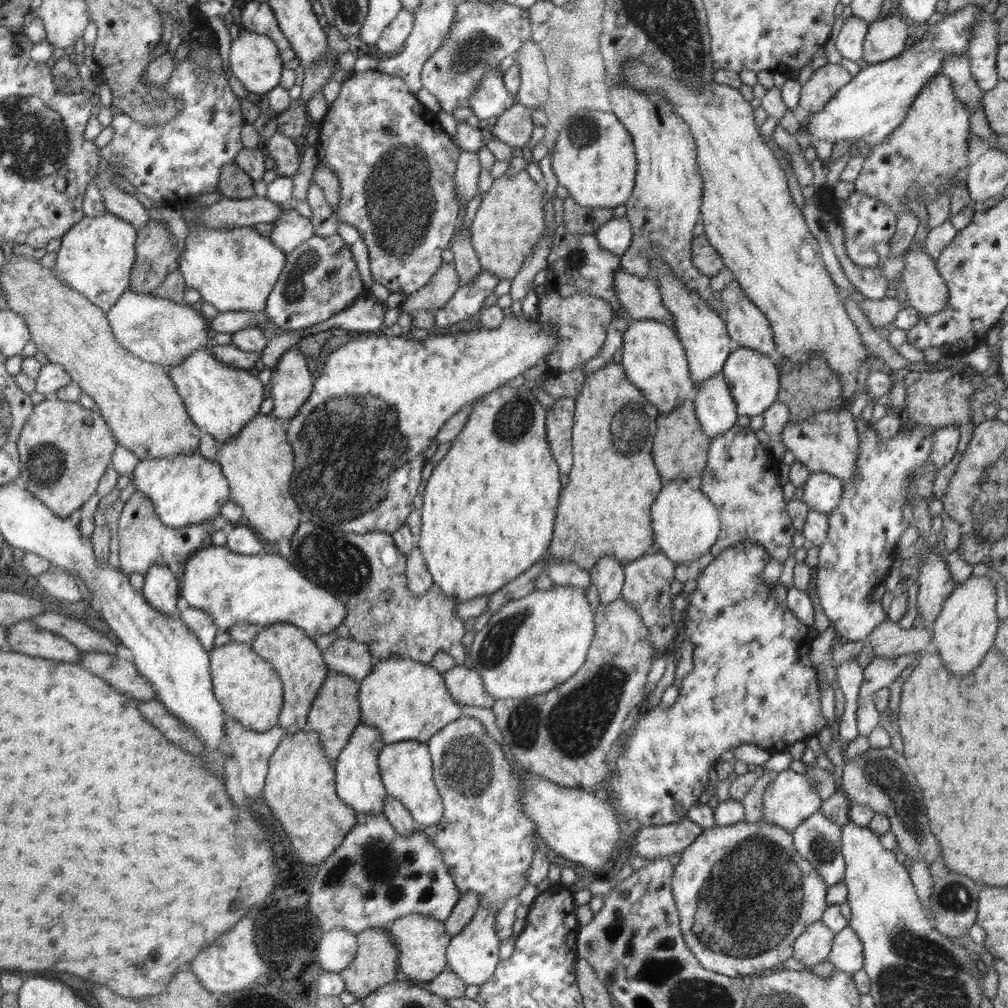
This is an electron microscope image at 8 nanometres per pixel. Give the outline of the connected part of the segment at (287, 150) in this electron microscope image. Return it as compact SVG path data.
M275 133L270 139L266 140L269 158L272 158L276 166L277 176L292 177L298 170L301 163L301 154L298 152L299 144L281 133Z

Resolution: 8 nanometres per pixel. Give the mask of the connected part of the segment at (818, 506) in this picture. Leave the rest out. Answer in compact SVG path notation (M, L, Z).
M814 471L804 484L803 500L810 509L828 515L841 501L842 489L842 480L839 478L822 471Z

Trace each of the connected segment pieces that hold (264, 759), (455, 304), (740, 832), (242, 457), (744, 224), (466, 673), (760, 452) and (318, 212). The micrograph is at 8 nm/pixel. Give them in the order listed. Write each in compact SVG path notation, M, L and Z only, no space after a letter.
M226 715L225 738L227 743L230 744L230 748L232 748L234 758L238 761L240 769L239 780L241 788L246 792L246 796L250 796L253 799L263 798L270 757L273 755L275 748L280 744L280 741L285 737L286 732L278 724L266 732L257 733L244 728L238 721Z
M484 271L470 284L459 286L452 298L434 312L435 324L447 328L474 316L484 307L484 300L494 292L499 279L490 271Z
M742 821L734 826L713 826L710 829L704 829L696 840L681 852L681 860L674 867L673 877L671 878L671 887L676 908L680 917L680 928L685 943L689 946L690 952L697 958L697 961L708 970L715 973L724 974L730 978L741 978L743 976L754 977L759 972L769 972L772 968L777 968L793 956L793 945L795 940L806 926L821 920L824 911L827 909L826 893L827 884L821 877L821 874L808 862L793 845L792 833L786 831L780 826L771 823L756 822L748 824Z
M258 413L228 442L218 445L222 474L229 484L229 500L242 507L249 526L268 543L291 537L301 523L301 512L290 492L294 453L287 441L287 422L271 413Z
M626 61L624 67L622 67L622 85L624 88L632 88L640 94L646 94L646 96L662 96L676 114L680 115L688 124L690 134L693 136L693 140L696 144L697 149L697 163L700 169L700 174L703 180L703 196L701 203L701 214L704 224L704 234L707 236L709 243L716 249L716 252L721 256L724 266L728 267L733 274L733 280L736 281L744 290L743 294L747 296L763 313L769 322L770 328L774 333L774 343L776 343L776 351L780 352L784 356L785 361L793 362L798 364L799 362L806 362L809 359L810 352L817 352L821 354L827 361L827 365L833 372L837 374L839 383L842 387L841 397L848 404L853 403L859 396L858 382L856 376L858 374L861 362L867 359L867 352L862 346L863 342L860 338L860 333L848 313L844 308L843 299L838 297L837 286L831 279L830 273L825 267L821 250L817 242L817 238L811 233L808 228L807 222L801 212L801 209L793 202L790 191L788 190L788 181L786 173L780 167L780 162L776 158L776 154L771 150L768 145L764 142L764 138L761 135L760 130L758 131L756 122L754 122L754 110L750 105L750 102L746 101L738 89L734 89L728 85L717 84L716 82L712 85L706 86L706 89L702 91L696 91L696 89L690 89L690 86L684 85L682 81L678 79L672 79L672 77L666 77L658 73L658 68L646 67L644 63L640 61Z
M455 664L442 674L446 690L460 706L482 706L490 708L495 698L482 686L481 674L469 664Z
M734 425L710 440L707 465L697 484L718 509L721 531L708 556L677 566L676 581L684 584L697 580L714 558L746 539L762 544L766 554L770 554L770 560L784 565L797 533L786 508L779 472L779 462L773 453L764 449L755 432L748 427Z
M312 183L307 191L307 202L312 212L311 223L318 236L328 236L337 233L337 216L333 209L328 205L322 189Z

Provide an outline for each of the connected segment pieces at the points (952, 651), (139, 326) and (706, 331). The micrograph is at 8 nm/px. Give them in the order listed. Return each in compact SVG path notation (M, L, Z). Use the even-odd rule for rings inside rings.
M972 575L966 582L960 582L942 604L942 612L938 614L932 628L932 649L938 652L944 666L956 676L974 670L995 644L999 626L996 595L995 584L991 580Z
M127 289L107 312L107 319L122 349L167 369L180 364L190 354L208 348L212 343L212 334L206 329L201 312L189 308L185 303L175 303L151 293L135 293Z
M660 257L651 260L651 272L655 274L655 281L662 295L663 305L673 314L673 328L675 328L680 343L684 347L687 363L689 364L690 378L695 384L695 390L710 377L722 372L724 363L731 353L729 344L731 338L727 333L725 322L721 316L712 310L707 302L690 290L682 281L679 281Z

